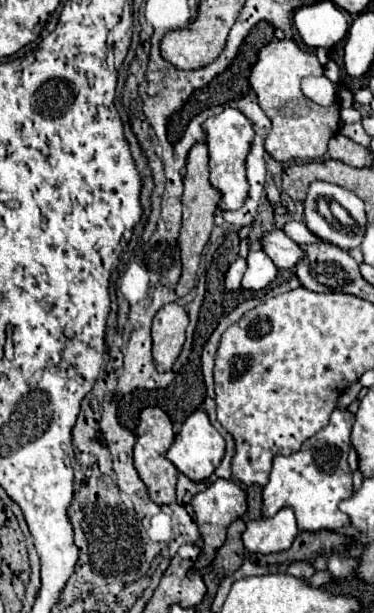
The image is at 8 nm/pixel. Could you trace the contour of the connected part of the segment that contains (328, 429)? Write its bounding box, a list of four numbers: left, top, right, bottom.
[261,410,355,532]

